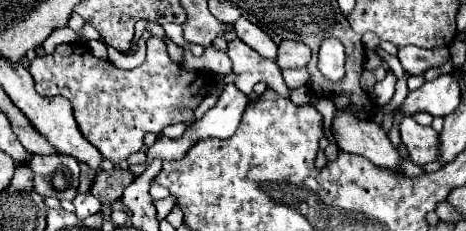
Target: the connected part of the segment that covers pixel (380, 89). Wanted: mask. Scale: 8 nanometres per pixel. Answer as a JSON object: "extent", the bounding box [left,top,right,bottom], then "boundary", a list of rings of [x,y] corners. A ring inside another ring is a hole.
{"extent":[373,71,397,105],"boundary":[[[387,71],[387,77],[383,81],[379,81],[373,89],[373,99],[377,105],[387,105],[391,99],[393,99],[393,93],[395,93],[395,83],[397,83],[397,77]]]}

